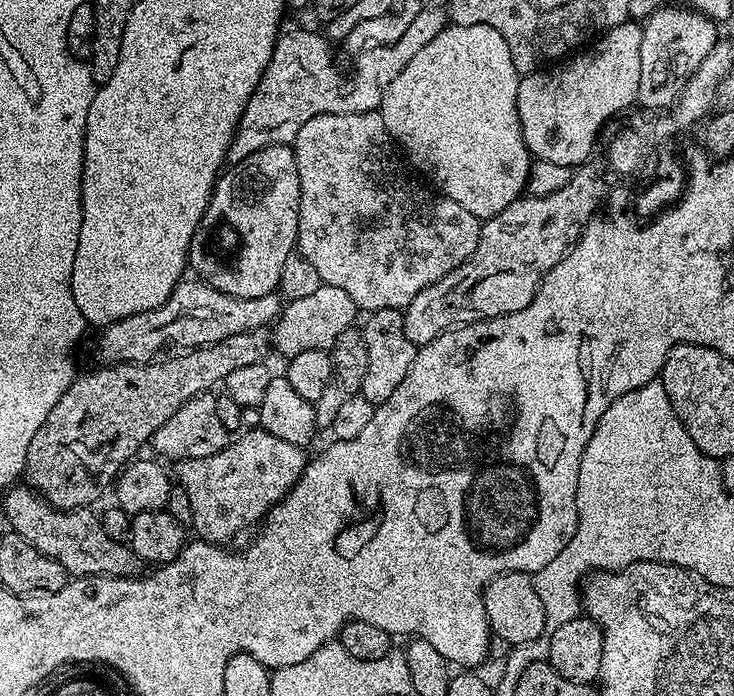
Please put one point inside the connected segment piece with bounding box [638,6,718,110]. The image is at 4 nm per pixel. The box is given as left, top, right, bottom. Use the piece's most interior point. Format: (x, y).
(670, 29)

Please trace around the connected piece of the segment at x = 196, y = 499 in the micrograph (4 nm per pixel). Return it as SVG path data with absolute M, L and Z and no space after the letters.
M261 427L237 435L218 454L179 461L178 484L190 494L195 535L209 544L227 545L227 540L234 539L247 524L263 521L269 510L284 499L304 473L305 463L305 449L274 438Z

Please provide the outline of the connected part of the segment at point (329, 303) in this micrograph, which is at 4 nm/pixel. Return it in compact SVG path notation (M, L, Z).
M321 284L314 294L307 298L287 301L281 307L270 328L270 344L284 355L291 358L302 354L302 350L331 350L334 342L338 342L338 334L342 330L353 327L357 323L358 309L354 298L346 294L346 290L338 290L338 286Z

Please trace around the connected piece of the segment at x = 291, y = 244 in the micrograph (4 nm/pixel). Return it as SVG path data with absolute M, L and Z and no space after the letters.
M275 144L254 150L254 154L235 161L231 167L217 179L206 214L190 242L188 263L191 271L196 271L193 273L211 288L238 298L262 298L262 294L279 289L282 266L296 248L300 205L298 162L295 151L289 145Z

